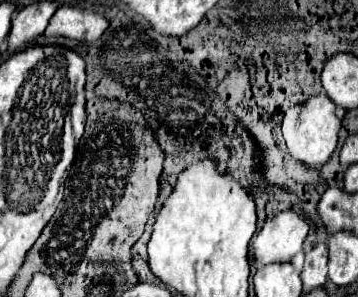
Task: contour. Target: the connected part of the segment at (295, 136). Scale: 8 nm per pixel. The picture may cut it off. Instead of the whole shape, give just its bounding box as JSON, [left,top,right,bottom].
[282,93,342,167]

